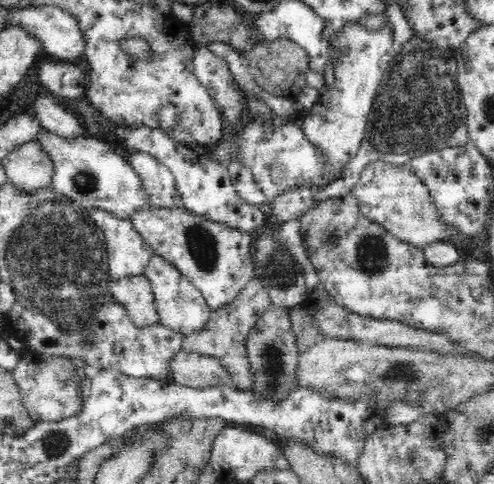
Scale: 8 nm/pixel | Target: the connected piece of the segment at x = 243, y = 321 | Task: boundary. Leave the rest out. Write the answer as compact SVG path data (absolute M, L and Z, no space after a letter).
M253 278L230 304L210 312L209 320L200 332L194 332L184 338L183 350L186 353L218 358L222 366L230 373L232 382L242 390L250 391L253 385L253 374L247 360L247 349L242 346L246 346L246 338L255 323L254 318L258 318L258 314L262 314L262 310L266 310L270 303L272 302L266 287L262 287L262 283Z

